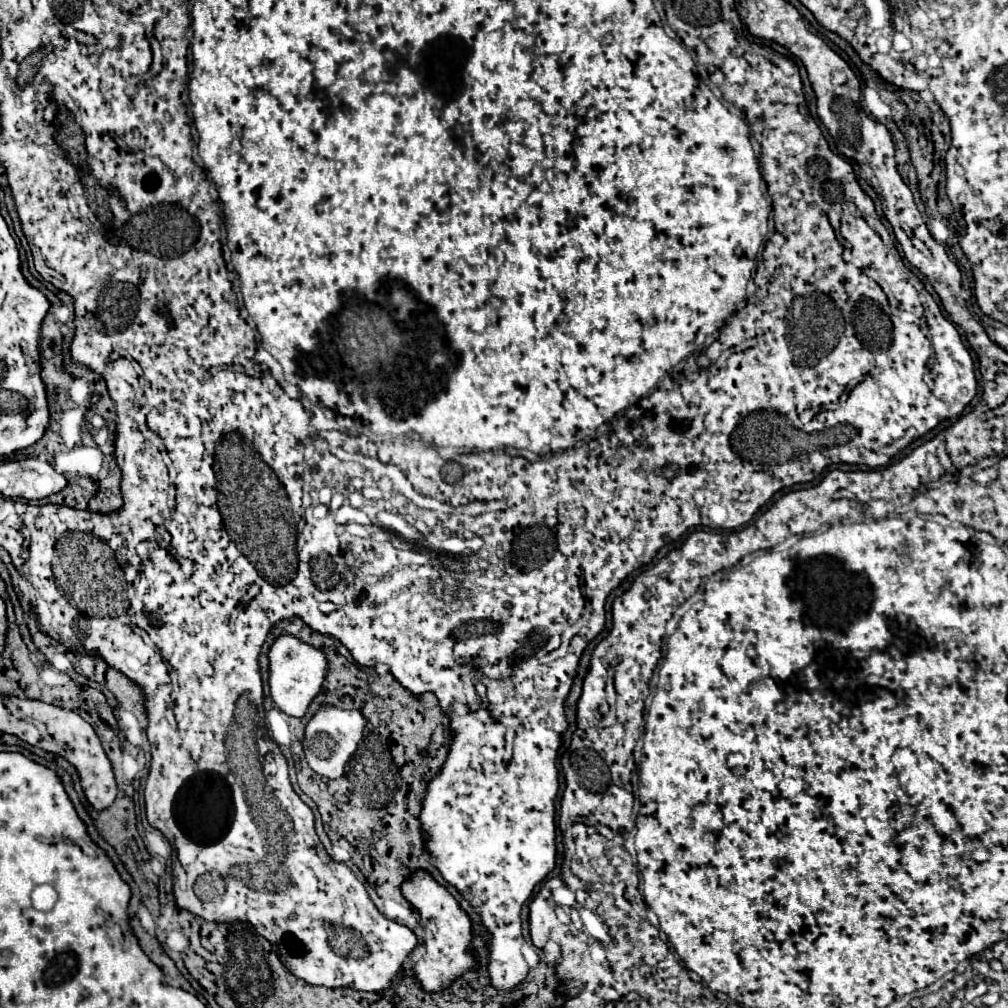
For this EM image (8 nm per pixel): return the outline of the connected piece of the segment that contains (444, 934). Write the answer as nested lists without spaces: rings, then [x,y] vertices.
[[[417,870],[411,880],[403,882],[403,894],[405,898],[419,910],[421,922],[425,926],[425,946],[427,946],[427,956],[423,956],[421,962],[415,966],[415,978],[421,982],[423,990],[427,992],[441,992],[449,988],[449,984],[459,978],[463,972],[477,968],[475,956],[467,952],[467,946],[471,944],[471,920],[469,916],[459,908],[457,900],[443,888],[439,886],[429,872]]]

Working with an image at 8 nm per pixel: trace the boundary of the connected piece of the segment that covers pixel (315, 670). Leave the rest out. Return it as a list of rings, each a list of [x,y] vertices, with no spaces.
[[[291,634],[279,636],[269,650],[269,672],[271,672],[269,684],[271,684],[271,698],[275,706],[289,716],[303,718],[313,698],[321,694],[327,670],[329,670],[327,656],[321,648],[309,646]]]

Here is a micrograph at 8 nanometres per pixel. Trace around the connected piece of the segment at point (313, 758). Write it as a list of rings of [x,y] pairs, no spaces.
[[[321,706],[319,712],[309,720],[305,728],[305,738],[303,738],[303,750],[305,758],[311,766],[311,770],[319,776],[325,778],[339,778],[345,772],[345,764],[357,750],[357,744],[363,740],[363,730],[365,730],[367,718],[361,714],[361,710],[341,710],[335,706]]]

